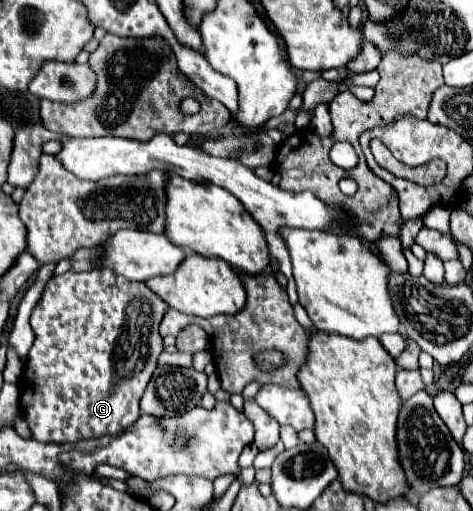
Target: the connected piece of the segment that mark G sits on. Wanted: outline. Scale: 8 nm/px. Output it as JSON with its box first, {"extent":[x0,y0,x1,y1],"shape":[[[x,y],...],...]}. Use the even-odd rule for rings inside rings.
{"extent":[18,270,166,444],"shape":[[[110,270],[54,276],[32,310],[30,326],[36,334],[36,342],[28,354],[22,378],[18,380],[18,390],[22,390],[20,410],[32,438],[46,444],[80,442],[106,434],[114,436],[134,424],[140,416],[138,402],[162,352],[158,324],[166,308],[166,302],[146,288],[144,282],[130,282]]]}

